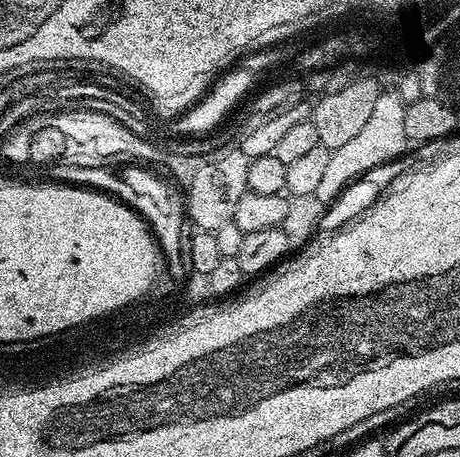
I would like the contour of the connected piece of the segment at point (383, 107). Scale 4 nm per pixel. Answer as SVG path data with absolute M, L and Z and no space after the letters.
M382 91L376 104L373 106L372 115L369 116L359 132L344 147L330 150L330 158L324 166L324 175L316 187L313 200L331 203L354 181L365 175L366 172L378 168L386 162L397 162L401 153L408 148L404 135L404 111L406 104L401 101L400 95L395 91Z

